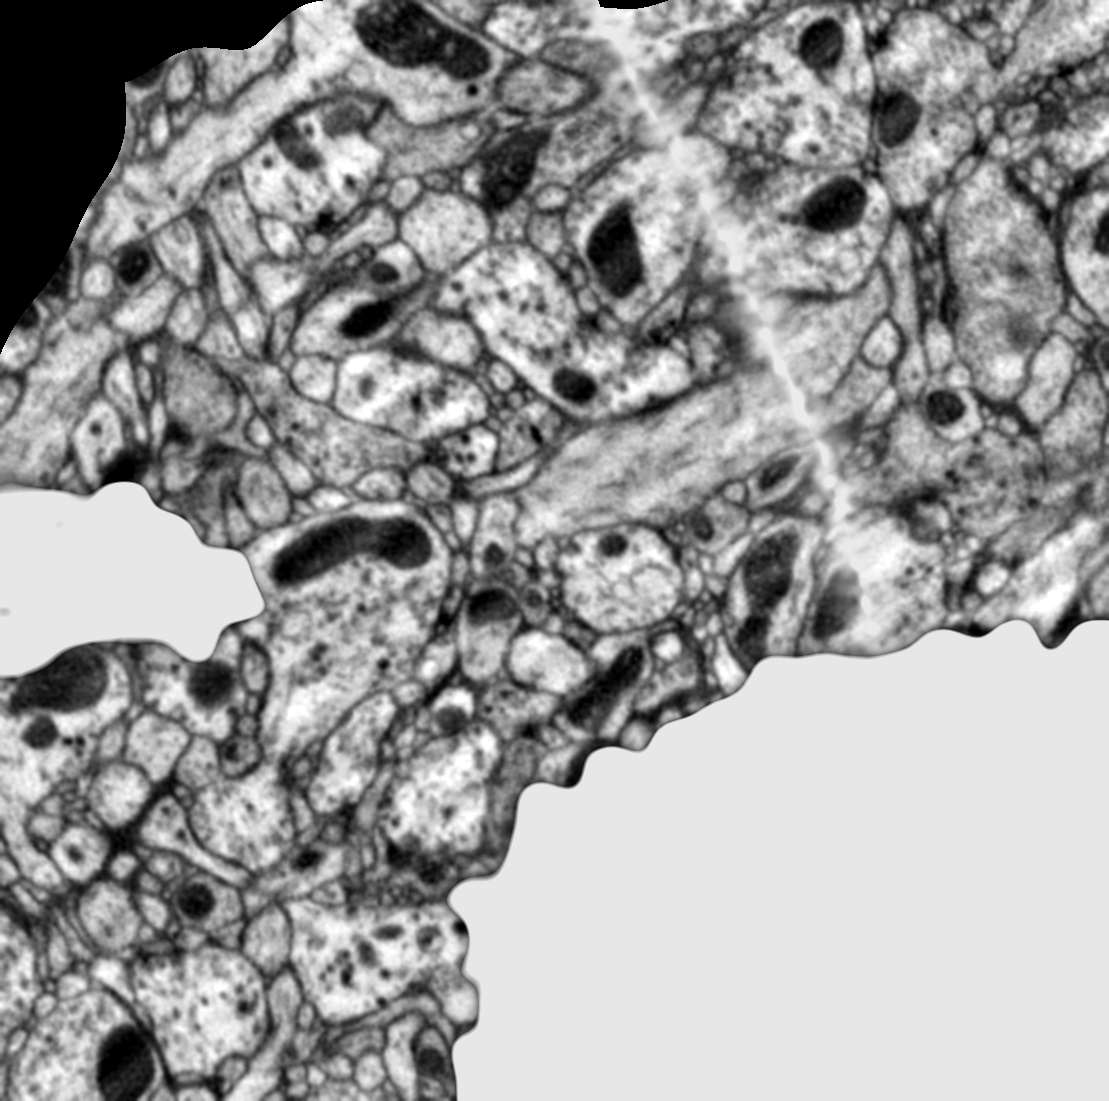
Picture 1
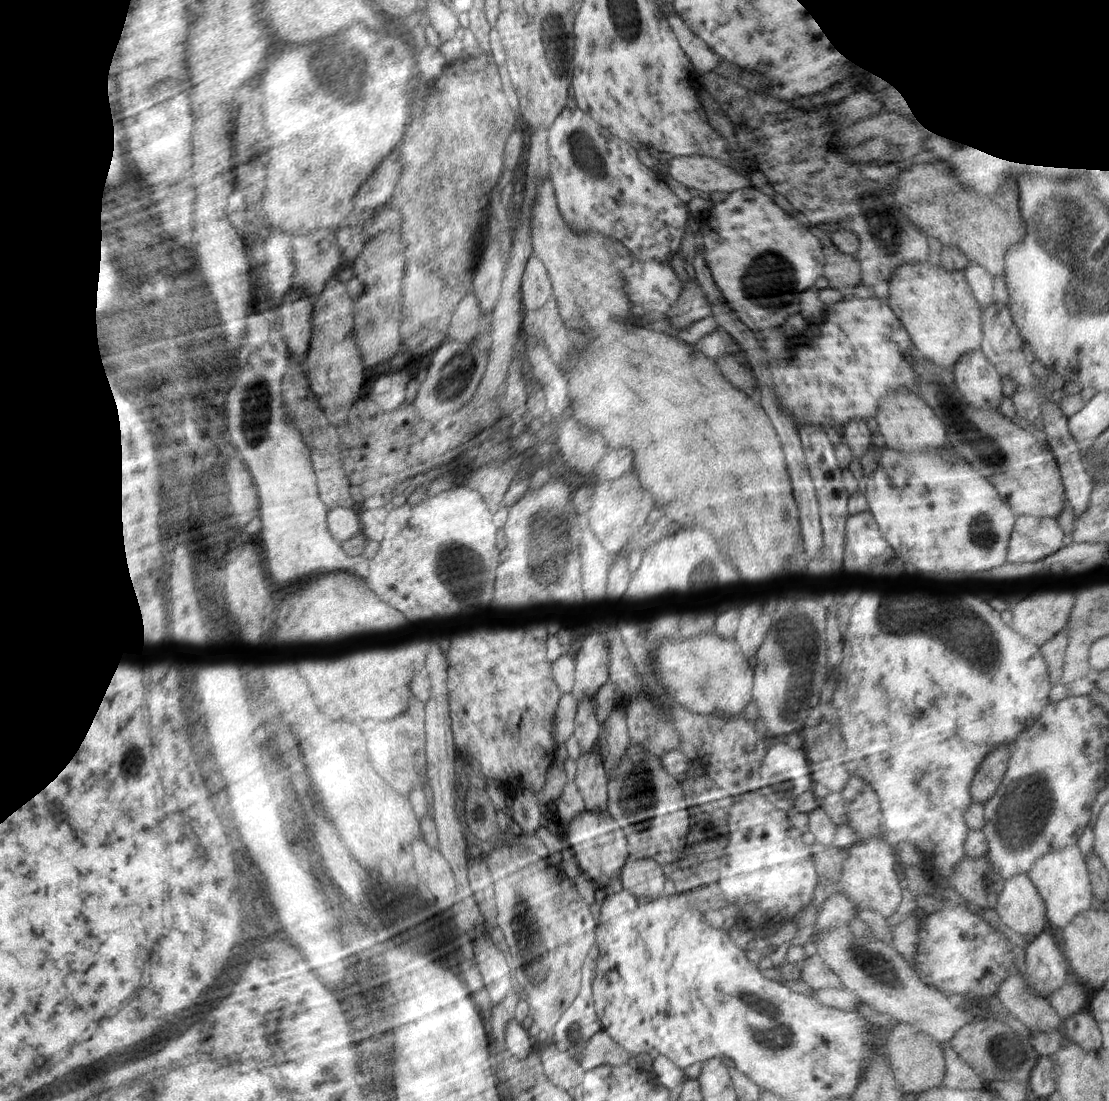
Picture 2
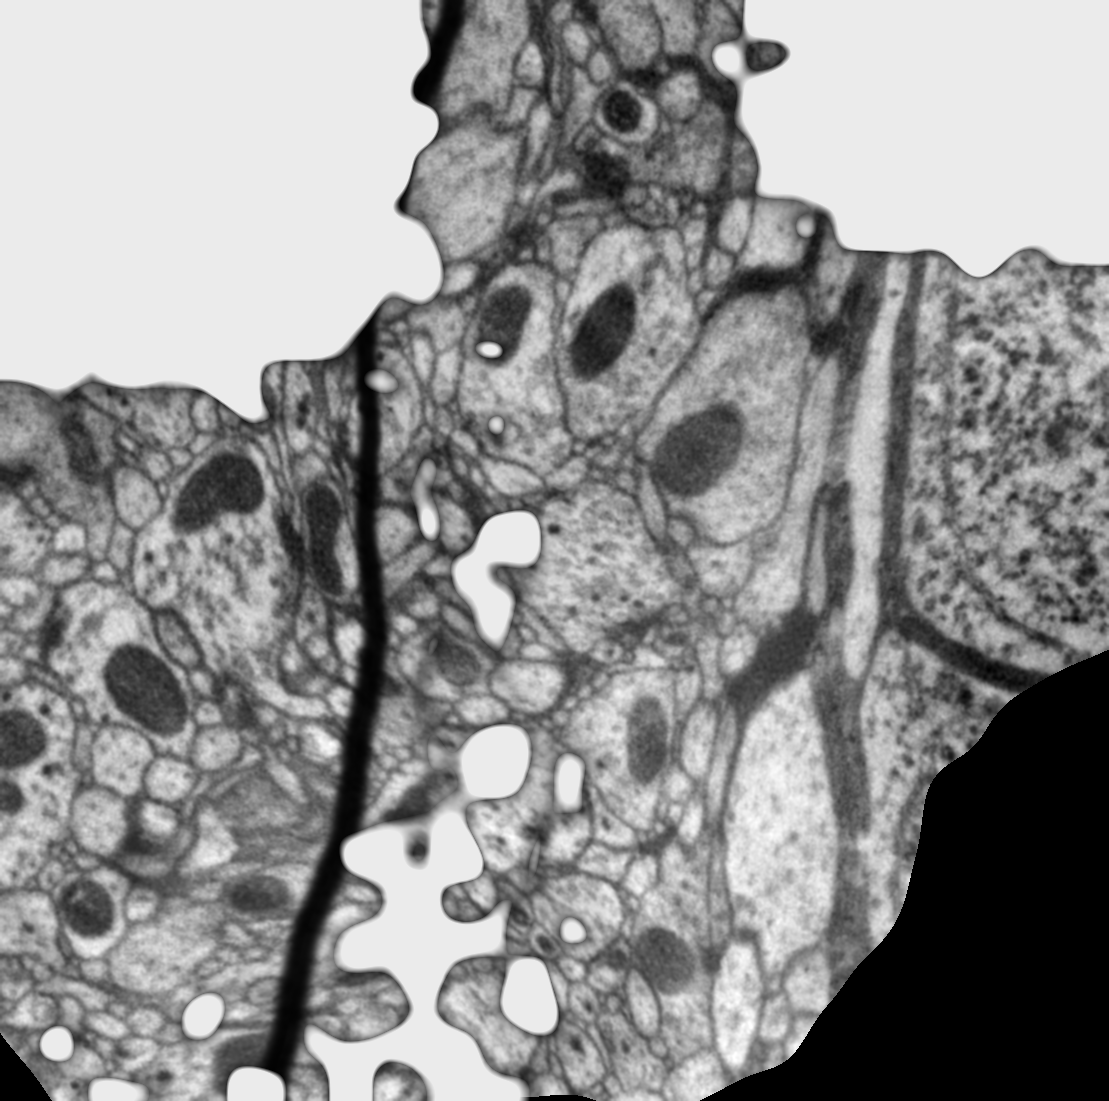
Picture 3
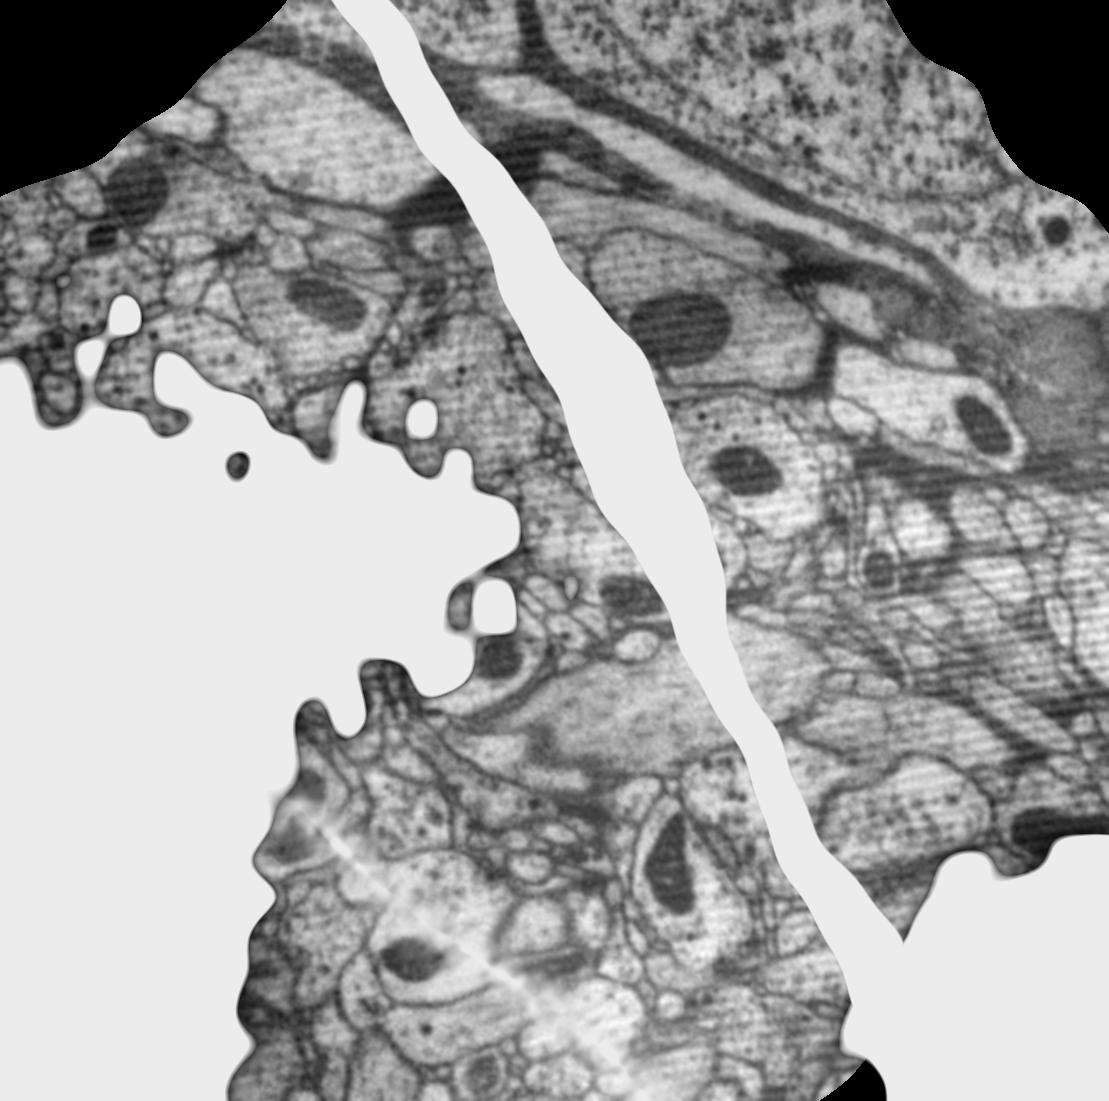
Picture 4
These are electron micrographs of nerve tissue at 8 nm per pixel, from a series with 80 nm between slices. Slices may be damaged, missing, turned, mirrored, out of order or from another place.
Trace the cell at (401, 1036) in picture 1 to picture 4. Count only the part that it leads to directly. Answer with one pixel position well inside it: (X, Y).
(60, 393)

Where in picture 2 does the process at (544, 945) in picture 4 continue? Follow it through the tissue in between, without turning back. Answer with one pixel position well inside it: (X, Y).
(907, 423)

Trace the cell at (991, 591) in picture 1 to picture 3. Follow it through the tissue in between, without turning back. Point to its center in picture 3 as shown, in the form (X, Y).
(732, 229)

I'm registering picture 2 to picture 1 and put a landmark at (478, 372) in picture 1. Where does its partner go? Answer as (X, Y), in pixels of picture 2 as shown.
(881, 452)

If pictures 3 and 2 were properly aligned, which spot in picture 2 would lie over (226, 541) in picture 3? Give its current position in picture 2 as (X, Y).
(928, 667)

